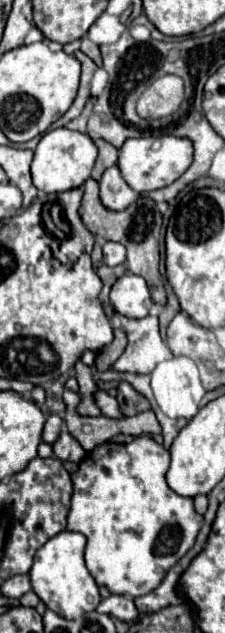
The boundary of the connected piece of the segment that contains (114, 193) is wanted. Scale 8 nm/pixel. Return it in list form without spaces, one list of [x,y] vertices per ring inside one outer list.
[[[118,165],[108,167],[100,179],[100,199],[112,211],[126,209],[132,201],[136,201],[136,191],[124,181]]]

